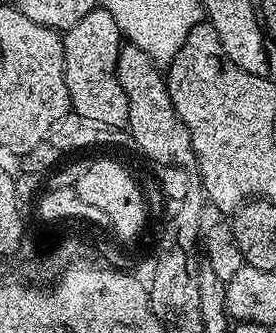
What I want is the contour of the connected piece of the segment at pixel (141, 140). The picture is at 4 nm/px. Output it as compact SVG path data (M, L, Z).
M127 43L119 50L117 79L129 103L126 128L129 130L130 140L131 137L135 140L137 148L147 149L148 155L156 161L156 166L176 165L190 170L195 165L191 136L173 107L167 90L167 78L161 72L160 66L151 61L149 55L141 51L141 47Z

